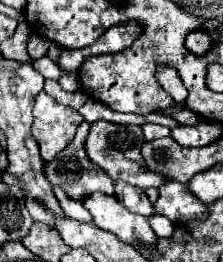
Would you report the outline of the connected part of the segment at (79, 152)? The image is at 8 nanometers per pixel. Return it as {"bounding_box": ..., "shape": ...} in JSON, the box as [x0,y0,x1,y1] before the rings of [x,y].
{"bounding_box":[46,121,114,201],"shape":[[[82,121],[72,145],[56,157],[56,161],[46,163],[46,175],[52,185],[60,185],[72,199],[80,201],[80,197],[88,193],[114,193],[114,183],[108,179],[108,175],[94,165],[84,149],[86,135],[88,135],[90,123]]]}

